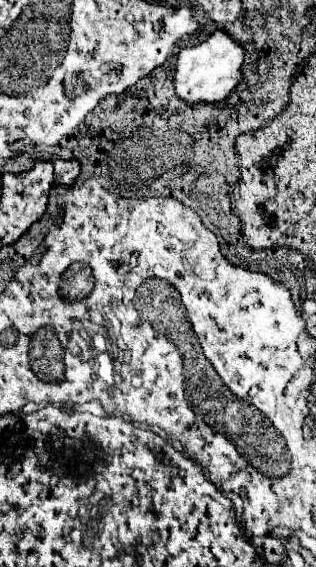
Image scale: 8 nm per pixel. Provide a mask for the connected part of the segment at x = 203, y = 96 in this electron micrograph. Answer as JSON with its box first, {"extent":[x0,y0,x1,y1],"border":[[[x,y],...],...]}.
{"extent":[175,29,247,103],"border":[[[217,29],[203,43],[193,47],[183,47],[179,51],[177,67],[175,67],[175,91],[177,97],[187,103],[217,103],[223,101],[239,81],[243,81],[243,63],[247,49],[241,41],[233,39],[229,33]]]}

